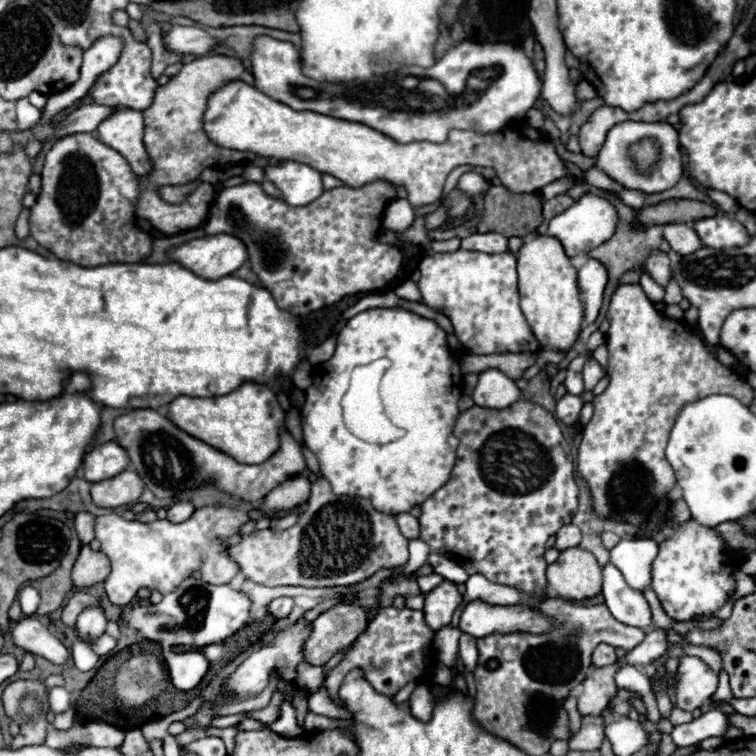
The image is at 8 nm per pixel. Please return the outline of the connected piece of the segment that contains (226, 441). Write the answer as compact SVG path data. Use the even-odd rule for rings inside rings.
M244 383L222 397L176 397L170 403L170 419L188 435L234 457L238 463L258 465L280 449L280 433L286 427L286 413L268 385Z

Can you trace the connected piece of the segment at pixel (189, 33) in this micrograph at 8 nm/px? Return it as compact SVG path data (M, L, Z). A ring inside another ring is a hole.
M176 25L164 37L164 45L166 49L184 55L208 55L218 45L218 41L204 29Z

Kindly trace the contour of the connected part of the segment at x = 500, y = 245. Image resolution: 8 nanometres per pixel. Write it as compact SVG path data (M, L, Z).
M474 233L462 239L462 249L482 251L482 253L502 253L508 251L508 239L500 233Z

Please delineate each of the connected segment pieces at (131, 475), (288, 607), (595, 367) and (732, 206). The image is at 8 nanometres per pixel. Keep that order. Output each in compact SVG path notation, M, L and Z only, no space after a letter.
M126 469L124 473L116 475L114 479L100 481L92 485L92 501L98 507L120 507L120 505L130 505L136 503L144 491L144 481L134 469Z
M278 597L274 599L270 605L268 605L268 611L278 617L278 619L284 619L288 617L288 613L292 611L292 605L294 605L294 599L292 597Z
M588 359L586 365L584 365L584 385L586 385L586 391L592 391L596 387L596 383L604 377L604 369L594 361L594 359Z
M706 189L706 195L708 195L724 213L734 213L734 211L738 211L738 203L736 203L728 193L722 193L722 191L716 191L716 189Z

